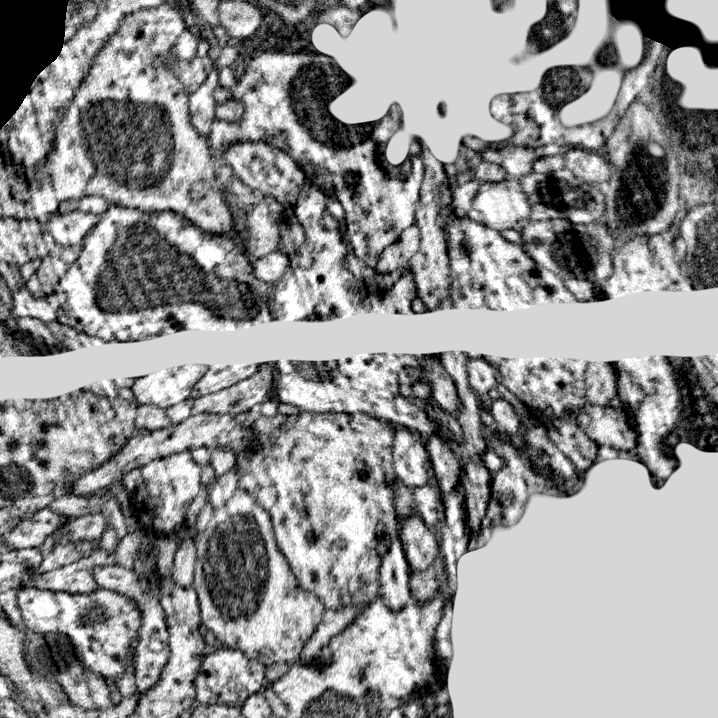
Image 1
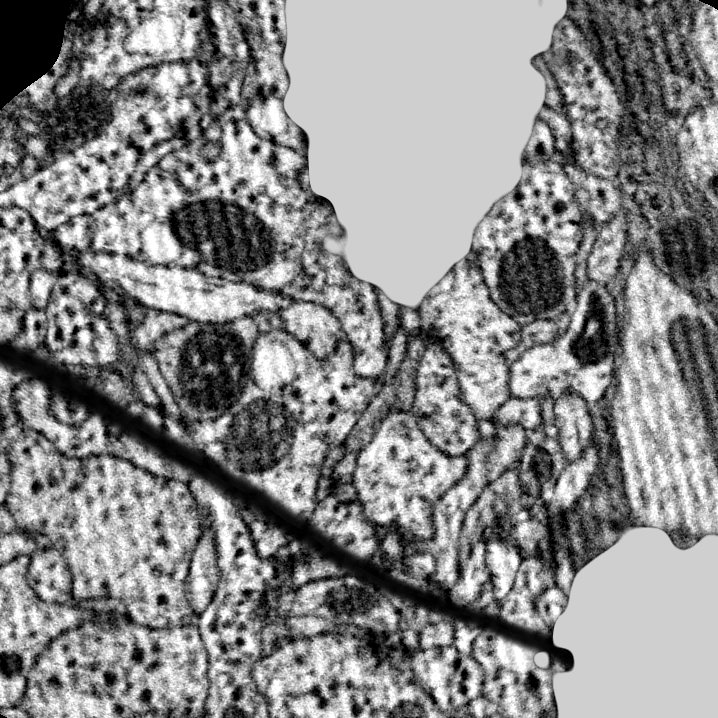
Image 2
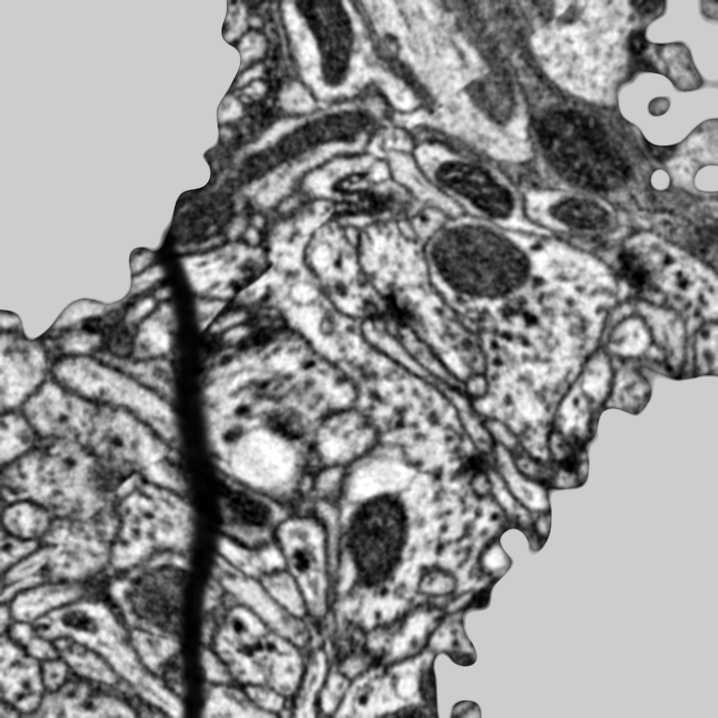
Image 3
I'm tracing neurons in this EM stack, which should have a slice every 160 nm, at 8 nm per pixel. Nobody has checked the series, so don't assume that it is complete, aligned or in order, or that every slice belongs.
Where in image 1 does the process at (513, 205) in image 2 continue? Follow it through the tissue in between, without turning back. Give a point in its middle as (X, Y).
(539, 363)

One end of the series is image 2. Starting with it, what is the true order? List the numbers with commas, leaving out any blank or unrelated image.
2, 3, 1

